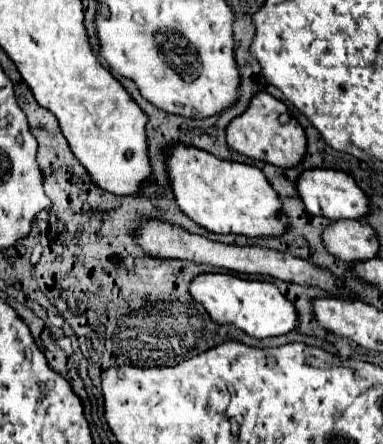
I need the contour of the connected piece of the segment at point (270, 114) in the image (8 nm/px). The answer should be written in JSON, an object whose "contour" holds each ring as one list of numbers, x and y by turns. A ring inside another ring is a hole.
{"contour":[[257,92,251,98,247,110,241,116,233,118,225,128,229,148,253,160,269,162,273,166,281,166,281,168,295,166,305,154,305,132,295,118,291,118,287,124,281,124,277,118,283,112,287,112,287,106,281,100,275,100,267,92]]}

